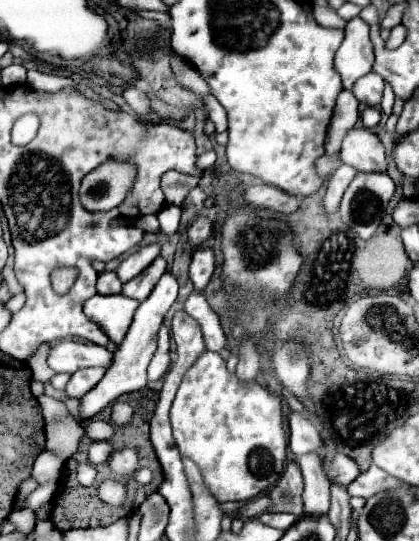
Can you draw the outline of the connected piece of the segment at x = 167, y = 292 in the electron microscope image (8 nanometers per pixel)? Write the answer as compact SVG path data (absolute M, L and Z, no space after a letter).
M167 271L161 281L155 285L153 293L147 297L147 301L143 301L139 305L139 309L135 311L135 319L133 325L129 327L129 333L125 337L125 341L117 347L117 351L113 353L113 363L107 369L105 377L93 387L93 391L89 391L87 395L81 397L79 401L79 409L77 409L77 419L85 421L95 417L99 411L103 411L109 403L113 403L117 397L121 397L123 393L133 393L133 391L141 391L147 385L147 365L157 349L157 331L163 323L165 313L169 311L169 307L175 303L177 299L177 279Z

